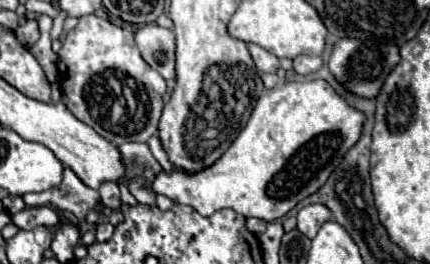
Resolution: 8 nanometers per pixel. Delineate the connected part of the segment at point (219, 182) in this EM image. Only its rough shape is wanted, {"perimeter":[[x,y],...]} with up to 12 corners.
{"perimeter":[[327,82],[261,94],[215,166],[151,190],[273,222],[327,182],[365,116]]}

